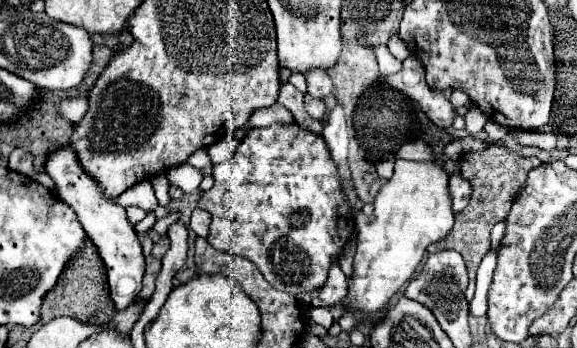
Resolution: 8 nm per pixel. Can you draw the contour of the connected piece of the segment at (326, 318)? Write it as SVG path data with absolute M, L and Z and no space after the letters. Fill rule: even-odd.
M311 307L309 311L311 311L311 321L313 321L313 323L323 325L325 329L331 327L331 323L333 323L333 315L331 315L331 311L329 311L327 307Z

